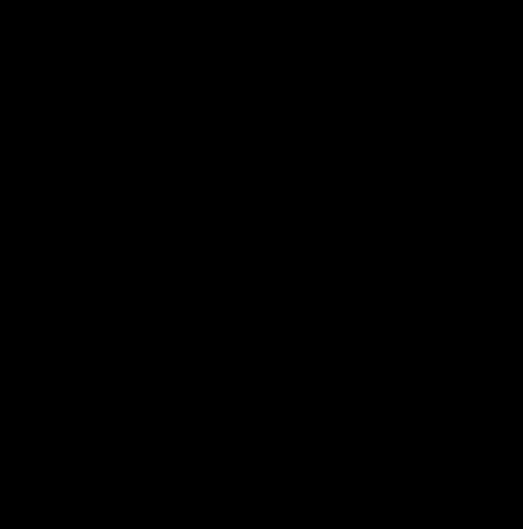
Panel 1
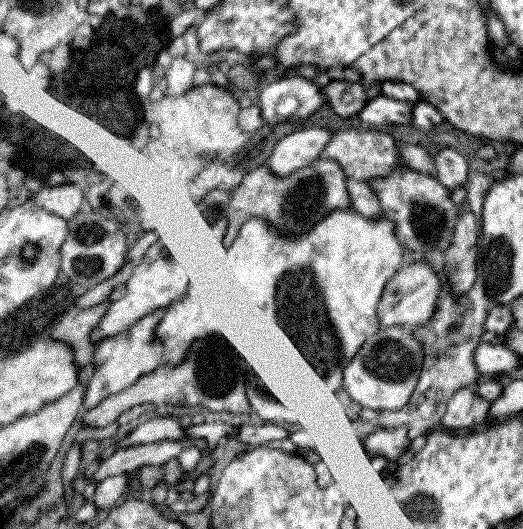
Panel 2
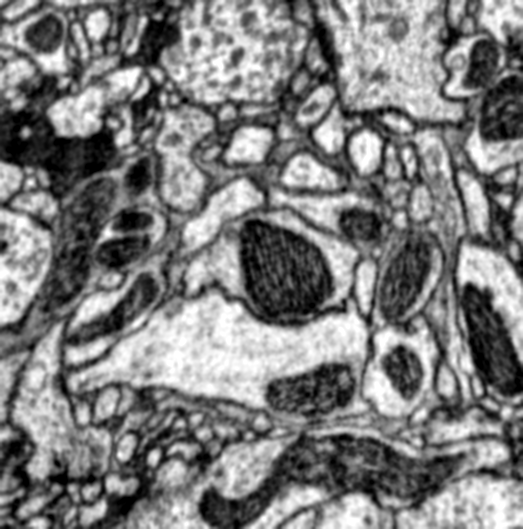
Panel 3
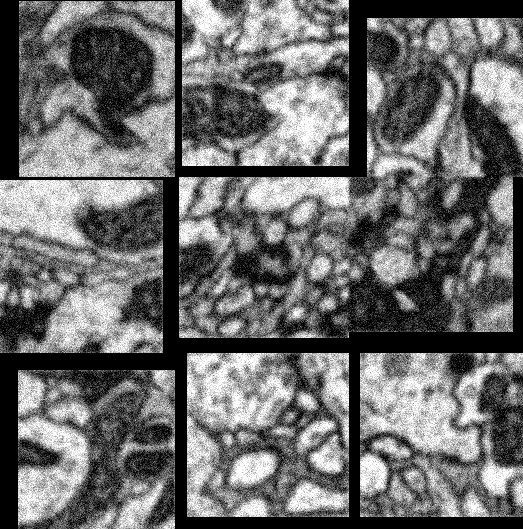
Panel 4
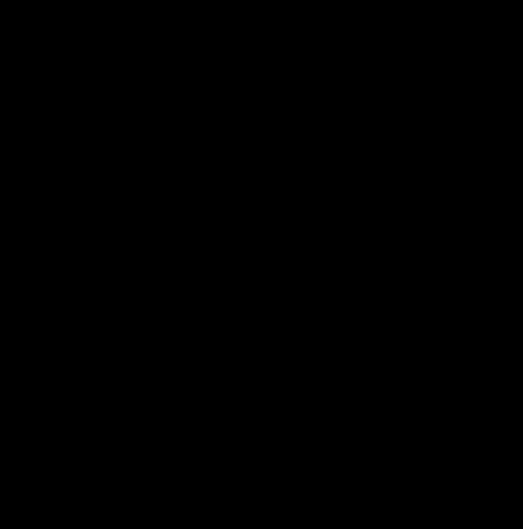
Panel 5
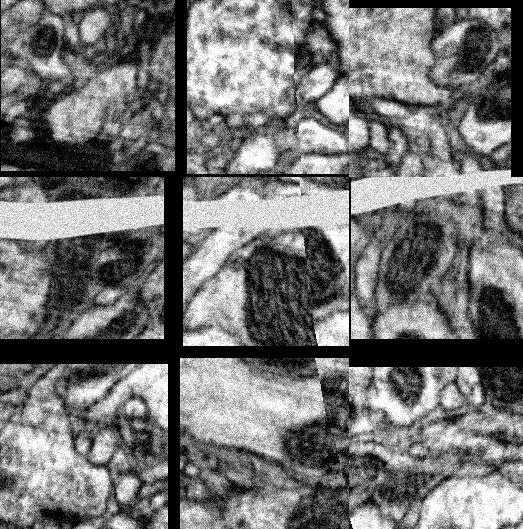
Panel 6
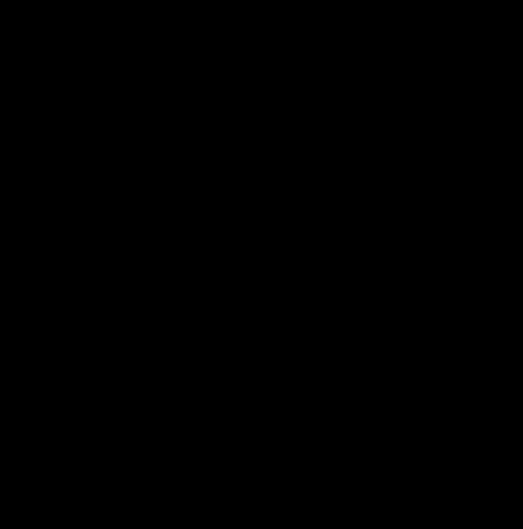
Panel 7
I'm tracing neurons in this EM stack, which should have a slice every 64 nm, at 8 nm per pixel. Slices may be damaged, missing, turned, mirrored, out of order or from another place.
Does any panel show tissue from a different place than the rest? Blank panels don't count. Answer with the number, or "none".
none

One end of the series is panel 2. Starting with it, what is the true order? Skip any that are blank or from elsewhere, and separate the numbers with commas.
2, 4, 3, 6

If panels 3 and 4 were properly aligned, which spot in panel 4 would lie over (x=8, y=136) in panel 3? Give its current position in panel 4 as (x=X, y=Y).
(x=355, y=311)

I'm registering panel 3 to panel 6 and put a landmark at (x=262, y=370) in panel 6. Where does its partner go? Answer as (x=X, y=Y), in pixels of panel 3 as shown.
(x=261, y=328)

